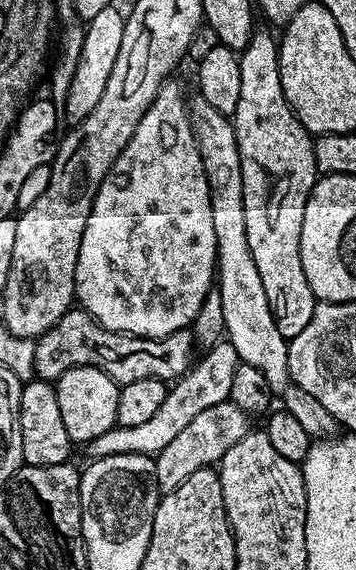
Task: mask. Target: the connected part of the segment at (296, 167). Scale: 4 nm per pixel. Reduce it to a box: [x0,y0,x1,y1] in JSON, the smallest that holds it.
[231,32,319,339]

